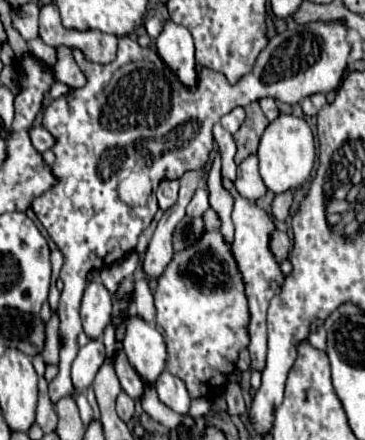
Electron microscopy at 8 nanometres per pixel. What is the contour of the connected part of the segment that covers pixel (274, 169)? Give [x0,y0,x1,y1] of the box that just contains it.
[257,113,315,195]

